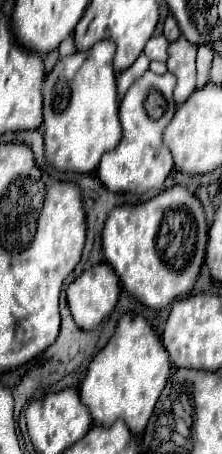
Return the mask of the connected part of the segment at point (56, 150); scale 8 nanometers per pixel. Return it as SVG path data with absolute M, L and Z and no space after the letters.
M111 40L97 42L87 52L75 52L61 58L43 84L43 136L45 160L63 172L95 172L105 152L113 150L121 140L121 122L117 118L117 88L113 70L115 44Z

